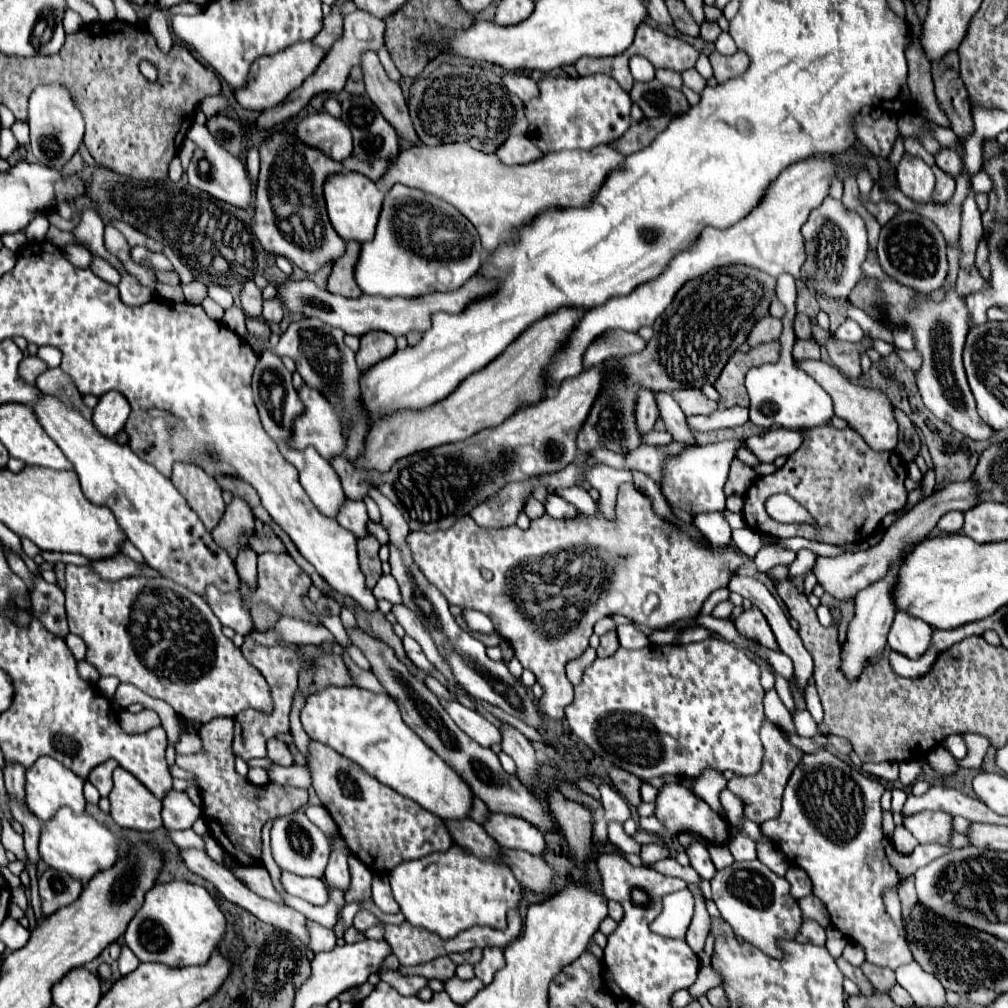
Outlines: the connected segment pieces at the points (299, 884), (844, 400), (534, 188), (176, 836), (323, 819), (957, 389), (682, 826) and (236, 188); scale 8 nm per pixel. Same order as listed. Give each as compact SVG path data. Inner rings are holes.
M283 874L281 876L283 888L291 896L299 896L311 904L325 904L327 902L327 886L321 878L303 878L297 874Z
M821 360L795 362L795 366L799 366L809 376L813 376L823 386L823 390L833 398L835 414L839 418L847 420L849 426L853 430L857 430L871 448L875 448L875 450L893 450L897 446L897 422L893 418L893 406L891 406L889 398L883 392L851 384L835 366L825 364Z
M467 142L439 146L411 146L401 150L387 166L383 184L389 190L401 182L427 194L443 198L455 206L477 228L483 248L493 252L501 242L511 240L513 232L533 220L547 206L585 206L591 202L605 176L623 164L623 156L609 144L595 150L561 150L523 166L503 166L495 154L483 154Z
M187 828L187 830L169 830L169 838L171 838L173 844L179 846L179 848L189 848L189 846L203 848L201 836L197 836L191 828Z
M307 806L307 808L305 808L305 814L311 818L311 822L315 822L315 824L327 834L329 839L337 834L337 826L335 826L335 822L329 818L327 810L323 810L323 806Z
M875 252L867 254L867 260L863 264L863 272L865 272L865 276L875 276L875 278L881 280L881 294L883 294L883 298L887 302L887 320L903 322L903 324L911 326L913 332L915 332L915 348L923 356L923 366L921 366L921 370L915 372L923 404L939 420L947 422L953 430L961 432L963 436L973 438L973 440L989 440L993 436L993 430L977 414L975 398L973 398L971 388L967 384L965 368L963 368L963 362L961 362L965 336L969 332L969 328L967 328L969 312L967 312L965 300L961 300L955 294L955 290L951 288L943 302L935 304L931 300L925 300L925 302L917 304L913 310L907 310L911 298L917 292L903 286L903 284L899 284L899 282L895 282L895 280L891 280L887 274L883 274Z
M671 782L671 784L665 784L661 790L659 790L659 796L657 796L657 810L655 810L655 816L665 824L665 828L671 832L671 834L679 834L679 832L687 832L687 830L693 830L693 832L699 832L703 838L707 838L711 844L723 844L729 836L729 828L727 828L727 822L723 818L719 818L719 814L715 814L709 804L701 798L697 798L689 788L677 784L677 782Z
M193 124L191 130L187 132L187 138L191 138L195 142L195 152L191 156L191 162L189 162L189 168L187 168L187 176L189 176L189 184L223 200L223 202L229 202L233 206L239 206L239 208L247 208L249 206L249 200L251 200L251 180L245 172L245 166L241 164L239 158L235 158L231 152L223 150L223 146L219 146L219 142L215 142L213 134L203 126L203 124ZM201 160L207 162L207 170L203 168L201 170Z

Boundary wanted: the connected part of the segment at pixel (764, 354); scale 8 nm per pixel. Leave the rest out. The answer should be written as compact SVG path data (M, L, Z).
M757 346L751 348L749 352L735 352L727 366L723 368L721 376L715 381L715 388L721 394L721 406L747 406L747 392L745 392L745 374L747 370L767 364L767 362L777 362L779 352L767 352L767 346Z

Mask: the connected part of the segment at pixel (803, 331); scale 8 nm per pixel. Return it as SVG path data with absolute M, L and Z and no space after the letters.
M805 314L795 316L795 336L797 338L811 338L811 324Z

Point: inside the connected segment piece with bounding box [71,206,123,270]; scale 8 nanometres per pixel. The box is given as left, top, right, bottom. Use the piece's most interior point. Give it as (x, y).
(89, 231)

